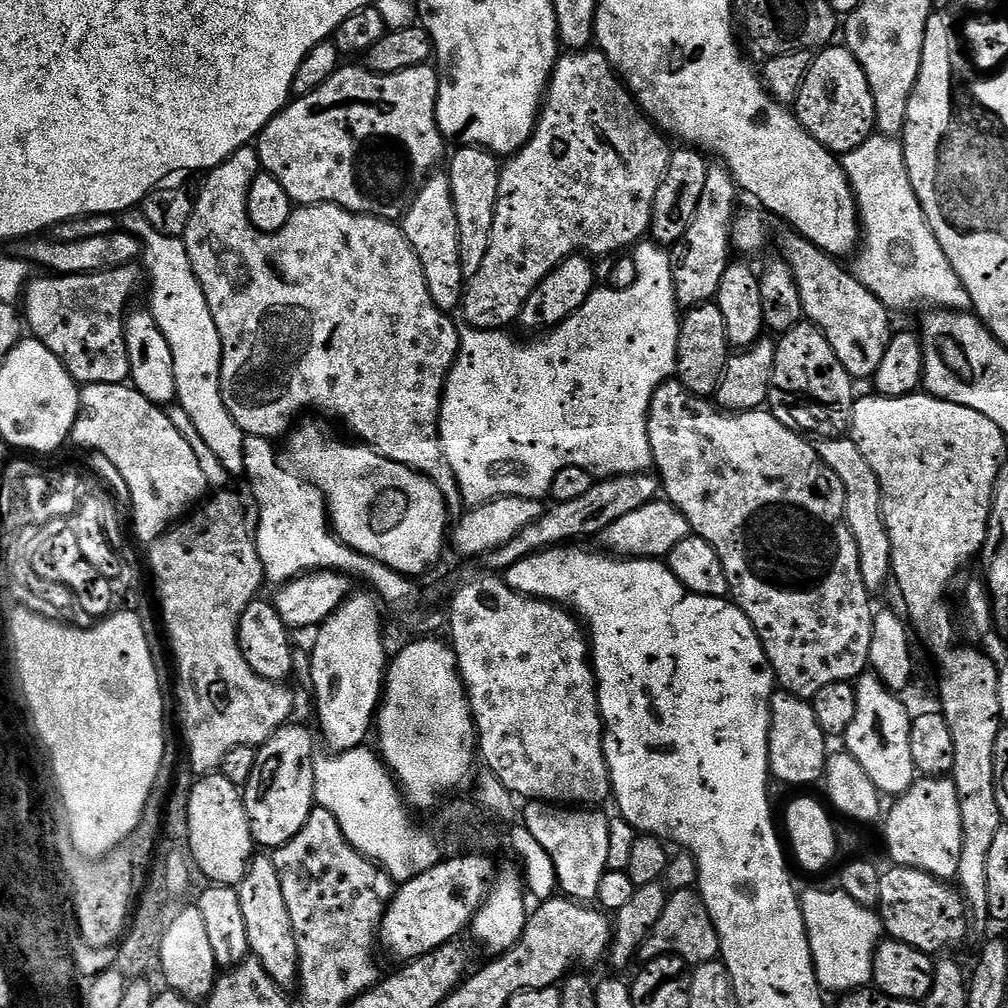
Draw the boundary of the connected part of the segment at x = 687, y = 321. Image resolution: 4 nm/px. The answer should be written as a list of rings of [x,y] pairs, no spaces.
[[[709,302],[687,309],[680,322],[678,354],[676,355],[676,376],[684,385],[684,389],[687,392],[693,392],[695,396],[711,397],[718,390],[729,355],[726,318],[722,318],[720,307],[715,302]]]

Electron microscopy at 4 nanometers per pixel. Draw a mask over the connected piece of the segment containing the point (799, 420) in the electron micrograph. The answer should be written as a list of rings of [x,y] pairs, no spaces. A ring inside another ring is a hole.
[[[799,324],[779,337],[767,402],[778,422],[812,438],[843,437],[852,423],[852,387],[852,377],[815,324]]]

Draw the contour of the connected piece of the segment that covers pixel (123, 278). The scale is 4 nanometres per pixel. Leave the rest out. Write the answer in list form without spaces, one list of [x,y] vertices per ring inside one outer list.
[[[136,264],[121,268],[107,268],[104,272],[91,272],[77,276],[40,274],[28,281],[22,297],[22,316],[32,327],[31,335],[40,340],[66,366],[77,385],[123,384],[130,377],[130,358],[126,354],[124,317],[132,299],[140,288],[140,272]]]

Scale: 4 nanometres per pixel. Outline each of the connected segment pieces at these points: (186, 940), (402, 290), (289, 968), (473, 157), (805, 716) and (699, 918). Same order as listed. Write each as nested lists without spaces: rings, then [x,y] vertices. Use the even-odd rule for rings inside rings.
[[[196,906],[184,908],[176,917],[168,920],[168,928],[160,947],[159,971],[164,971],[164,980],[169,989],[179,992],[185,1000],[203,1002],[208,999],[218,979],[218,967],[213,947],[206,934],[205,919]]]
[[[245,146],[233,156],[225,156],[221,164],[209,171],[212,173],[205,178],[200,193],[195,193],[192,216],[182,237],[190,266],[206,294],[214,326],[218,326],[218,338],[222,342],[220,389],[226,410],[230,410],[234,422],[238,422],[245,436],[264,436],[272,442],[276,440],[275,436],[283,437],[293,427],[303,408],[321,408],[322,411],[329,412],[324,413],[329,417],[337,416],[344,420],[345,426],[356,435],[353,437],[357,441],[376,449],[380,455],[420,472],[430,478],[430,482],[441,486],[455,485],[454,470],[450,470],[450,462],[446,462],[444,448],[440,445],[440,404],[444,401],[444,383],[448,381],[456,355],[460,353],[460,328],[452,321],[453,317],[443,312],[434,298],[430,298],[422,262],[404,237],[403,227],[377,216],[348,212],[337,204],[318,204],[293,211],[290,222],[286,222],[282,230],[258,232],[248,217],[248,191],[260,171],[260,158],[255,147]]]
[[[260,854],[248,865],[248,873],[238,885],[242,915],[246,924],[247,942],[251,955],[260,961],[276,985],[290,990],[297,985],[300,973],[297,943],[294,939],[290,914],[286,910],[286,898],[282,896],[282,881],[274,870],[271,855]]]
[[[460,146],[455,150],[452,161],[451,156],[447,161],[446,175],[452,187],[452,201],[458,218],[458,258],[462,262],[462,274],[470,278],[478,274],[486,258],[486,250],[490,250],[502,164],[496,153],[486,148]]]
[[[777,690],[772,693],[772,721],[770,722],[770,738],[768,739],[768,766],[773,777],[776,776],[784,784],[817,784],[824,779],[824,767],[828,765],[830,749],[822,726],[818,726],[818,718],[814,714],[811,703],[807,699],[794,696],[790,692]]]
[[[683,888],[682,891],[669,895],[666,910],[662,910],[662,918],[658,918],[654,930],[640,947],[638,956],[641,961],[653,960],[659,956],[680,956],[689,966],[705,964],[720,956],[718,930],[699,891]]]

